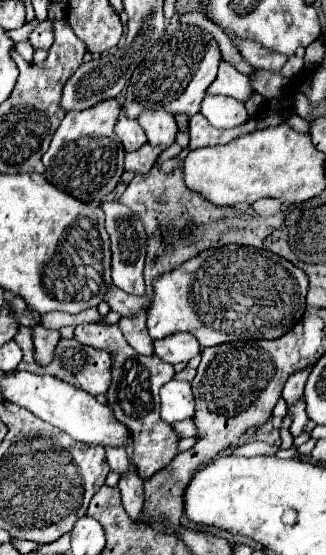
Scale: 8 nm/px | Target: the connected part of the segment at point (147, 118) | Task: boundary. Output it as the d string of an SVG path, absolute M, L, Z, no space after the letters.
M145 110L137 116L137 122L145 130L149 144L169 148L175 142L179 128L173 114L169 114L167 110Z

